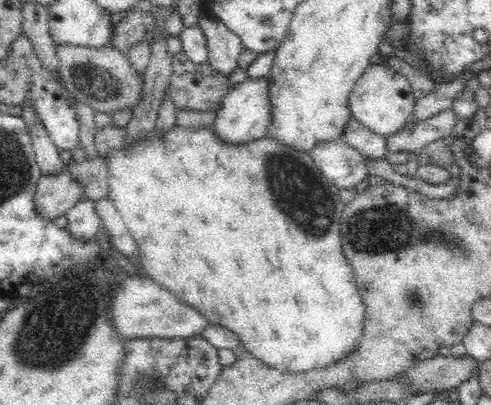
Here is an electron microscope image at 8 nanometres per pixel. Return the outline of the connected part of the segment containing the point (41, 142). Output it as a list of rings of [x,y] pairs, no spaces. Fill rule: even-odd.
[[[36,114],[34,126],[31,128],[31,141],[43,175],[56,174],[61,167],[66,166],[60,159],[58,147],[50,138],[49,130],[44,126],[39,114]]]

